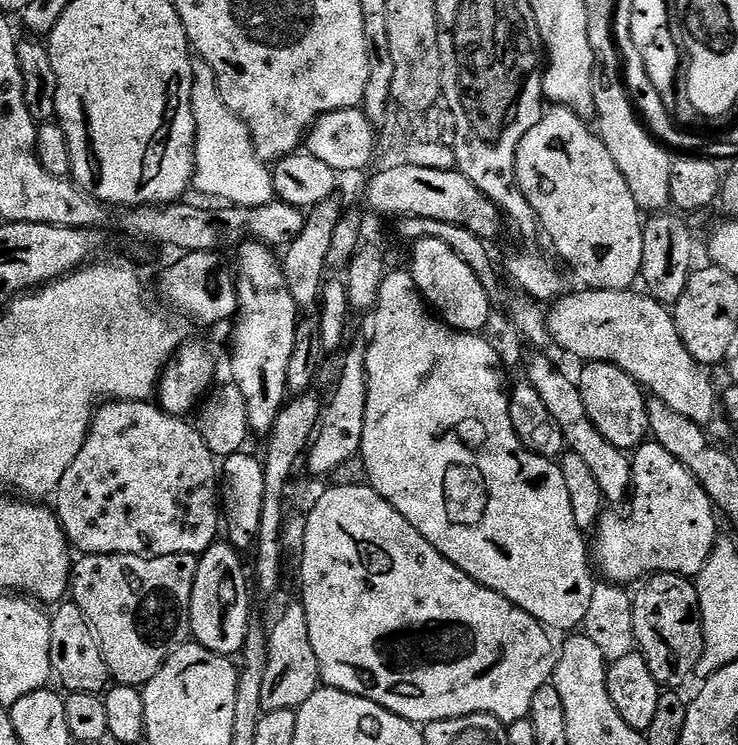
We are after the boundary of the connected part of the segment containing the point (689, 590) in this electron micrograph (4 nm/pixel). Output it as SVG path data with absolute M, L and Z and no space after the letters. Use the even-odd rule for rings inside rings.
M658 572L649 575L636 590L632 596L636 648L650 666L650 674L654 674L654 682L658 682L661 689L679 689L679 684L695 673L698 658L702 658L704 653L704 631L696 585L689 577Z

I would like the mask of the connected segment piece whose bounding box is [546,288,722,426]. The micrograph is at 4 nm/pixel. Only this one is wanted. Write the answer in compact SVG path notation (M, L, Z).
M580 290L584 292L572 292L561 295L547 309L547 324L551 343L558 346L564 352L577 356L580 362L606 362L618 366L630 378L636 381L645 393L662 398L666 406L678 410L690 422L701 426L709 426L716 420L716 415L721 415L722 400L718 395L718 388L712 385L712 380L707 376L705 365L700 364L686 350L682 338L678 334L676 317L665 305L658 303L647 291L639 290Z

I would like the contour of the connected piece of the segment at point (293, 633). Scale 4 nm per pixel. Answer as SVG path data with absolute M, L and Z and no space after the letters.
M303 603L288 604L280 621L268 632L268 661L262 678L262 709L264 712L274 710L293 710L301 708L321 687L318 654L310 643L310 626L306 626L306 610Z

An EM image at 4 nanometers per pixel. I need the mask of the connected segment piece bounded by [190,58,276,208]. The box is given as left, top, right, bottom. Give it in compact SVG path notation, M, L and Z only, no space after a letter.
M196 58L192 61L192 93L190 102L194 110L196 123L196 173L192 176L195 191L200 191L204 196L217 196L217 201L227 202L237 208L253 208L266 206L276 200L276 191L272 181L272 168L261 160L256 153L252 135L248 127L222 102L222 94L218 90L218 78L214 70L204 60Z

